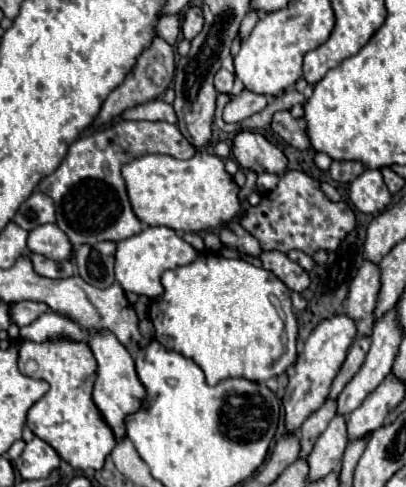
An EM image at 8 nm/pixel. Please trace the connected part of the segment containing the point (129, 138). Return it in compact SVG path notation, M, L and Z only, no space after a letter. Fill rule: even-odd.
M123 120L105 126L103 130L95 130L89 136L77 138L69 146L59 168L39 182L39 190L53 198L57 208L57 226L69 236L75 248L101 240L119 242L143 230L143 224L131 210L121 166L143 154L191 158L195 152L195 146L191 146L173 124Z

